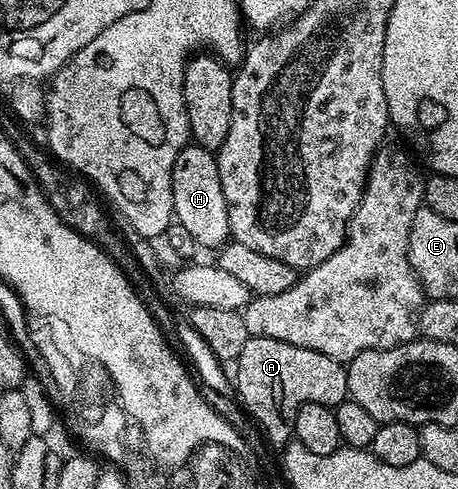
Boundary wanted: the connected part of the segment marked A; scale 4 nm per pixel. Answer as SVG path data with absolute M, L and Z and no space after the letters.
M249 337L240 355L234 363L234 390L240 393L238 402L247 411L249 419L252 419L263 431L269 447L277 446L283 448L288 445L293 437L292 421L296 410L303 402L317 402L323 406L335 408L338 403L349 397L348 393L348 372L345 363L334 360L322 352L314 352L310 348L302 348L294 344L286 344L282 340L273 338Z

